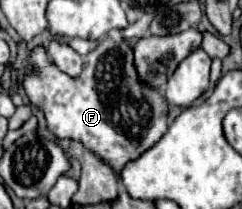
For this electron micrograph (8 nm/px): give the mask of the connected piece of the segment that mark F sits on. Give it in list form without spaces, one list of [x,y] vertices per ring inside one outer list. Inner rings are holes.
[[[112,39],[100,41],[98,47],[84,57],[82,73],[76,79],[62,73],[48,59],[48,53],[44,47],[34,47],[32,53],[24,59],[22,87],[30,103],[44,113],[46,125],[56,139],[80,141],[98,159],[108,163],[116,175],[120,175],[120,171],[128,161],[138,159],[144,151],[154,147],[168,129],[168,101],[160,89],[150,87],[148,83],[138,79],[138,71],[134,65],[134,51],[126,41],[112,41]]]

